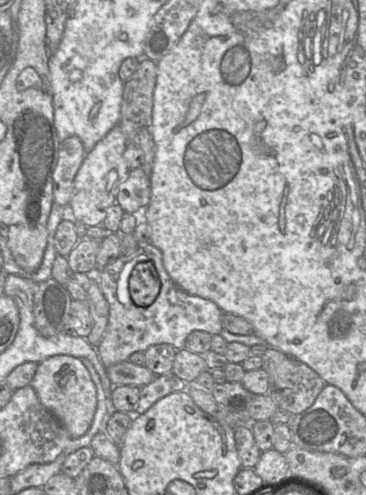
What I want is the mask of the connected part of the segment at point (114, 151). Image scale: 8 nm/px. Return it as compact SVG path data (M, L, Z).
M119 125L114 126L94 147L87 151L85 159L74 180L74 192L67 207L67 216L86 227L100 226L107 209L116 203L119 186L129 175L129 167L124 157L128 140Z

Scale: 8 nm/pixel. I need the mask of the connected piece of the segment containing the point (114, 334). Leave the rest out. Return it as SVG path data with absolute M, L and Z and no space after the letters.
M151 243L140 245L132 252L121 255L92 275L98 280L109 305L108 325L101 342L96 347L105 368L127 361L131 354L145 352L156 344L170 344L177 350L183 349L188 335L193 331L218 335L223 330L221 319L224 312L213 301L189 294L179 287L166 271L161 251Z

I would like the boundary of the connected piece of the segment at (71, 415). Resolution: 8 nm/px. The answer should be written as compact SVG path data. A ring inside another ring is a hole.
M55 355L38 364L30 385L41 404L64 426L73 439L90 428L97 408L97 389L82 361L70 355Z

